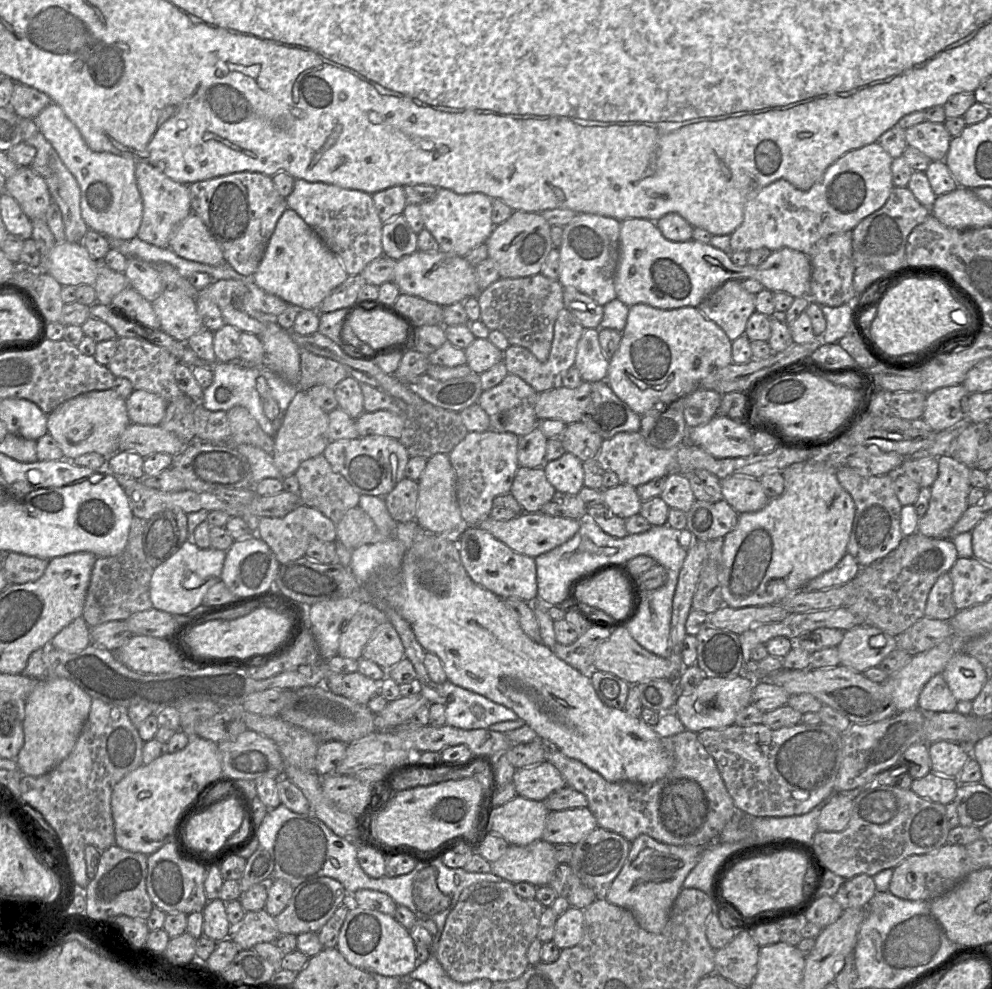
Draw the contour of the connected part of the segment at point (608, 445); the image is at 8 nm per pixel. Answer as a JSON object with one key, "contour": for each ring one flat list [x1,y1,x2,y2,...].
{"contour":[[620,432,610,439,604,439,596,461,605,471,614,472,621,484,638,487,655,478,667,477,677,469,679,446,659,449,649,444,640,432]]}

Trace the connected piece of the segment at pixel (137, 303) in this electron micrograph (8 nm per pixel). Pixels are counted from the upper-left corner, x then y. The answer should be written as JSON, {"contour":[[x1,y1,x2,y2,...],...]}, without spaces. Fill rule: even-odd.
{"contour":[[127,287,118,293,110,305,115,311,123,310,136,319,142,326,160,330,160,322,154,312,151,302,143,298,132,287]]}

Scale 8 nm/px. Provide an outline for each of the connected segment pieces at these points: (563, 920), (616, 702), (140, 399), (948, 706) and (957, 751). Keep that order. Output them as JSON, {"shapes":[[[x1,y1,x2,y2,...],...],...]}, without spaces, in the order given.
{"shapes":[[[569,907,556,921,553,942,560,949,574,947,582,941,583,934,584,911]],[[591,672,591,683,599,699,609,707,624,710,630,684,616,675,603,672]],[[133,390,126,399,127,414,131,423,139,425,159,425,165,416,168,402,160,395]],[[937,674,923,687,918,708,923,712,953,712,956,711,957,702,942,674]],[[938,741,928,744,932,772,958,778,970,758,966,748,957,742]]]}

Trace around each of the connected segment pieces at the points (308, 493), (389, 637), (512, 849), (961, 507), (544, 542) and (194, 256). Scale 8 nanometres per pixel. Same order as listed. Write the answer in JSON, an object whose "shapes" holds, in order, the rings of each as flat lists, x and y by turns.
{"shapes":[[[324,454,303,461,295,475,299,482,299,496,302,504,320,511,335,525,350,509,359,505,360,495,342,475,333,471]],[[387,621,372,633,363,649,363,658,368,659,385,671,405,657,405,650,396,629]],[[537,840,526,846,509,846,496,861,490,862,491,872,511,883,528,882,536,887,549,885,559,863,555,846]],[[948,454,941,455,938,460,938,474,931,485,931,497,926,513,919,519,918,533,929,538,948,538,949,531,969,507,967,498,971,489,970,469,962,462]],[[535,512,521,513,509,521,498,521,488,517,474,526,491,533,513,551,535,558,571,539,579,530,580,521]],[[190,213,173,231,168,247,179,257,210,266,226,263,223,252,207,227]]]}

